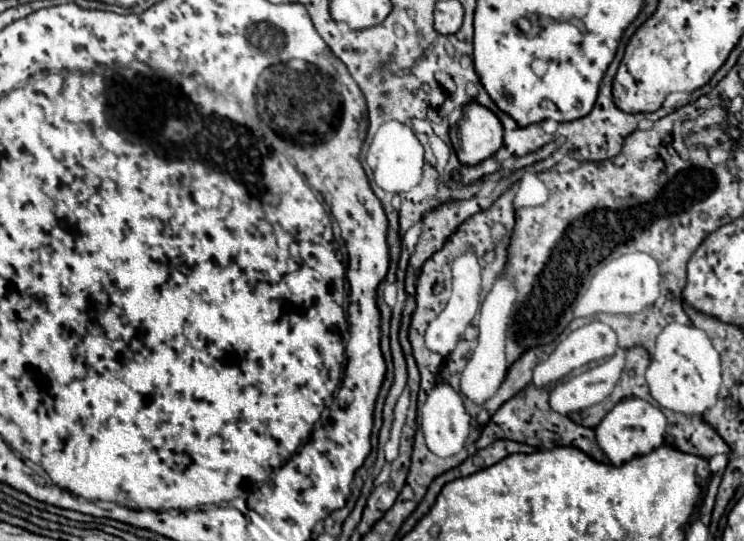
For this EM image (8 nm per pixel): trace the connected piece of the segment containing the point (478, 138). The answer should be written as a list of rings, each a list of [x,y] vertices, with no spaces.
[[[471,101],[463,107],[463,117],[451,127],[451,143],[465,165],[477,165],[503,145],[503,125],[499,117]]]

